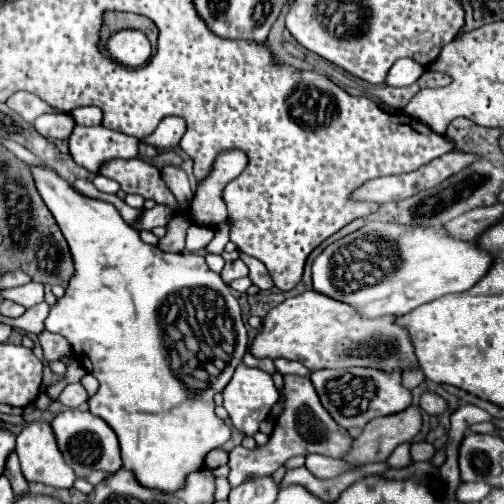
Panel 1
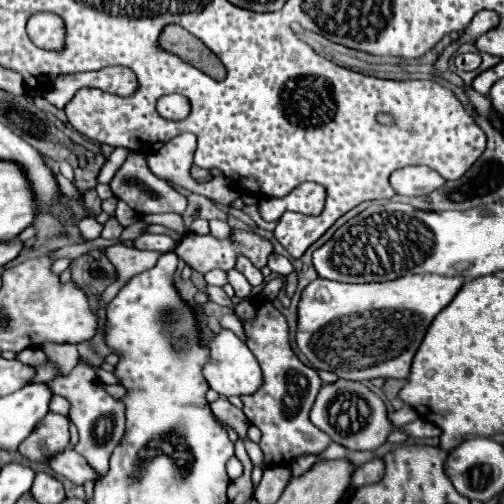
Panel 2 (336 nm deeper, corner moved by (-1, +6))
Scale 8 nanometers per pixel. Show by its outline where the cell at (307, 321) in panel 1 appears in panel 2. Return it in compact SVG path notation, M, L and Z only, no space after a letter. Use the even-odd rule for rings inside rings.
M414 274L392 282L372 284L344 284L326 278L316 278L306 286L298 304L298 332L296 344L310 360L312 368L334 372L338 378L362 382L372 378L408 378L412 358L436 318L436 314L450 304L464 278L444 278L440 274Z

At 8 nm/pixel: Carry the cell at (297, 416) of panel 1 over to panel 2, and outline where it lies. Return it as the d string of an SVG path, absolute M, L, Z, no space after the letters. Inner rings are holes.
M258 298L256 304L256 318L252 322L244 322L244 334L246 344L250 352L256 356L260 368L262 368L262 386L256 390L256 394L248 394L242 400L248 422L258 426L262 432L260 448L264 452L264 462L268 466L272 464L286 464L302 454L320 454L332 440L328 434L318 430L310 418L308 412L312 408L312 402L316 400L316 394L320 392L322 380L316 370L302 364L298 356L292 352L290 346L290 334L288 334L288 322L280 310L274 308L272 302Z

